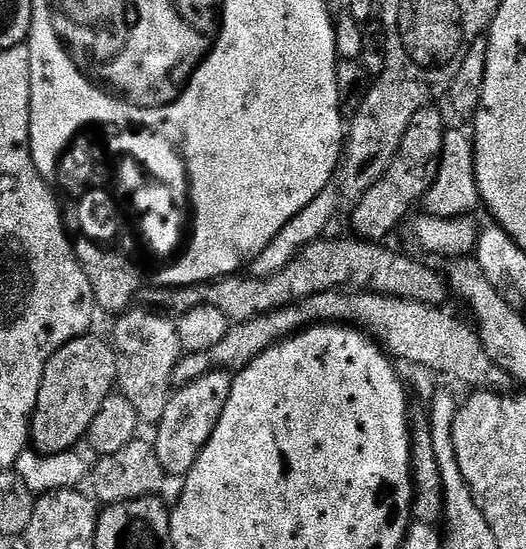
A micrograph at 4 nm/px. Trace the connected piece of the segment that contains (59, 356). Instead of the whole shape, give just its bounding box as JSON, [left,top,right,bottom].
[31,336,117,454]

